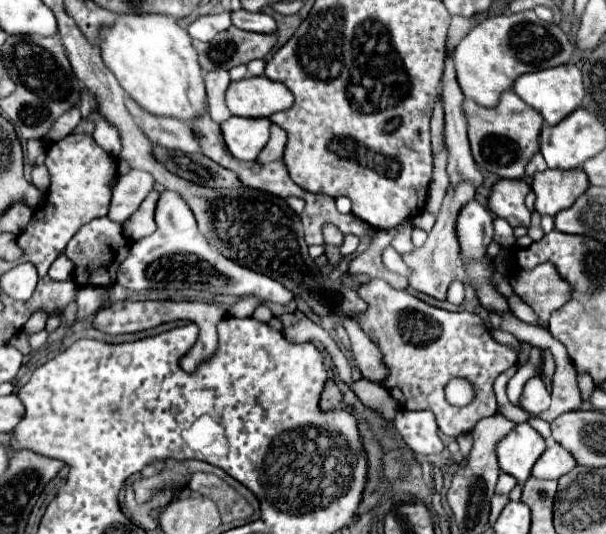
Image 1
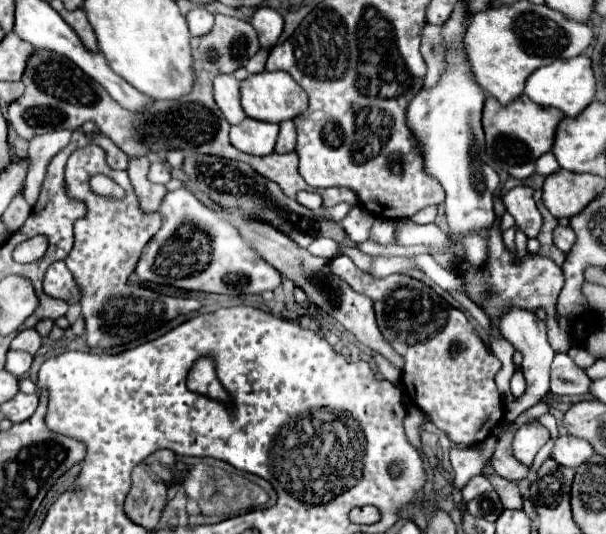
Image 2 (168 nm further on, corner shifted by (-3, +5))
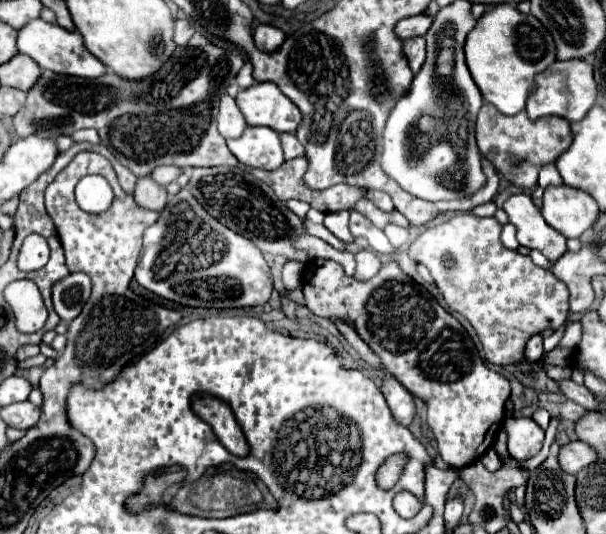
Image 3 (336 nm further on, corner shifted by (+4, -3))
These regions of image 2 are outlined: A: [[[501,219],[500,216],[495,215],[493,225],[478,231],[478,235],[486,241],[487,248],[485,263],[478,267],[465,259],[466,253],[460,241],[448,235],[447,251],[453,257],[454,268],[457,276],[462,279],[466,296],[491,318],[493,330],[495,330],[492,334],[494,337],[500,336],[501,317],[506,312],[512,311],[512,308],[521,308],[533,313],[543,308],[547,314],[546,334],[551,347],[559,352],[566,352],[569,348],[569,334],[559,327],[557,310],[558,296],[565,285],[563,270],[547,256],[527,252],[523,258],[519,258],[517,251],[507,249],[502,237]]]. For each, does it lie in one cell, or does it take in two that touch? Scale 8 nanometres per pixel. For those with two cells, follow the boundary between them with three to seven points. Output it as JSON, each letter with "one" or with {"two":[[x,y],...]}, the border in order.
{"A":"one"}

